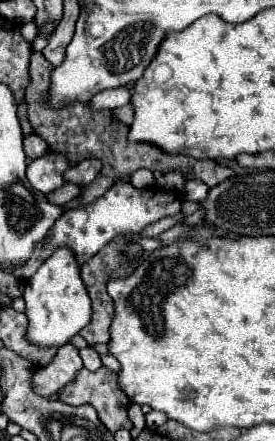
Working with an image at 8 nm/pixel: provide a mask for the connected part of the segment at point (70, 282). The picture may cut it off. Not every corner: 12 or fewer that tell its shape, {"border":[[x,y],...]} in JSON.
{"border":[[69,248],[25,288],[25,340],[59,348],[91,322]]}

